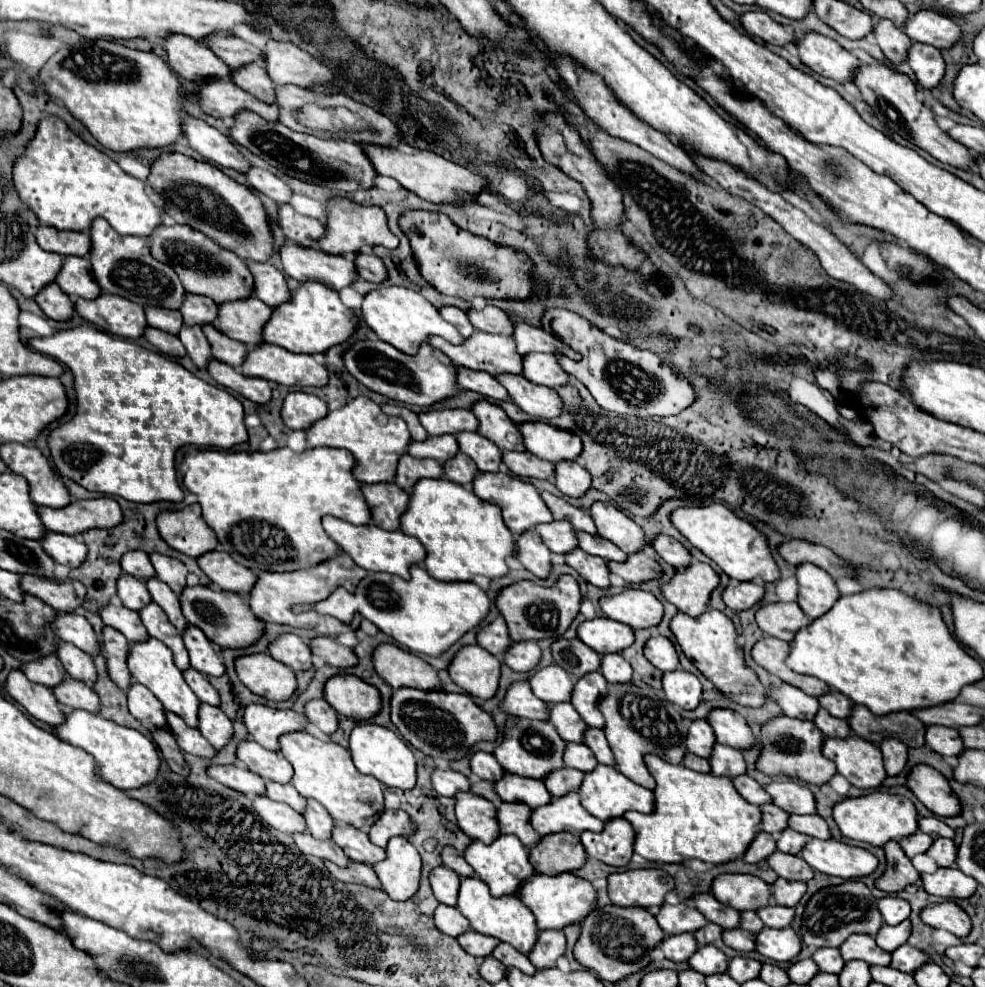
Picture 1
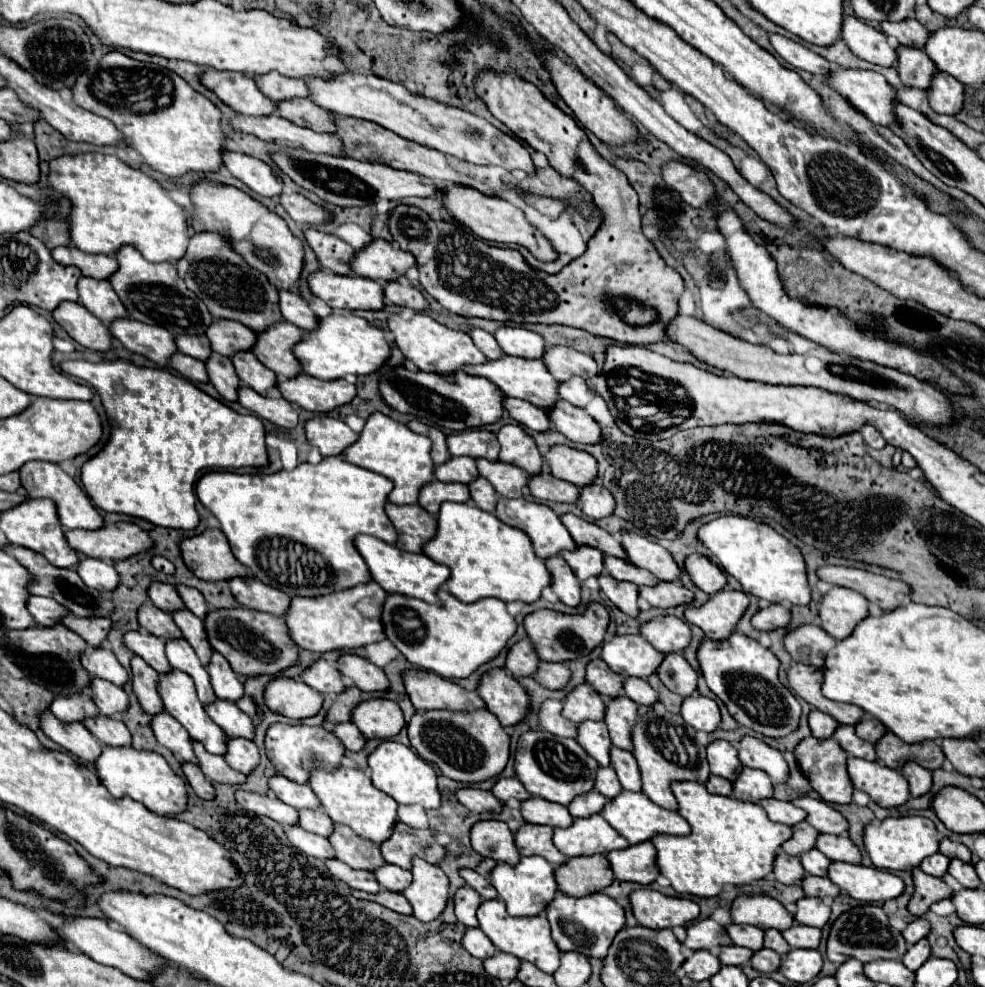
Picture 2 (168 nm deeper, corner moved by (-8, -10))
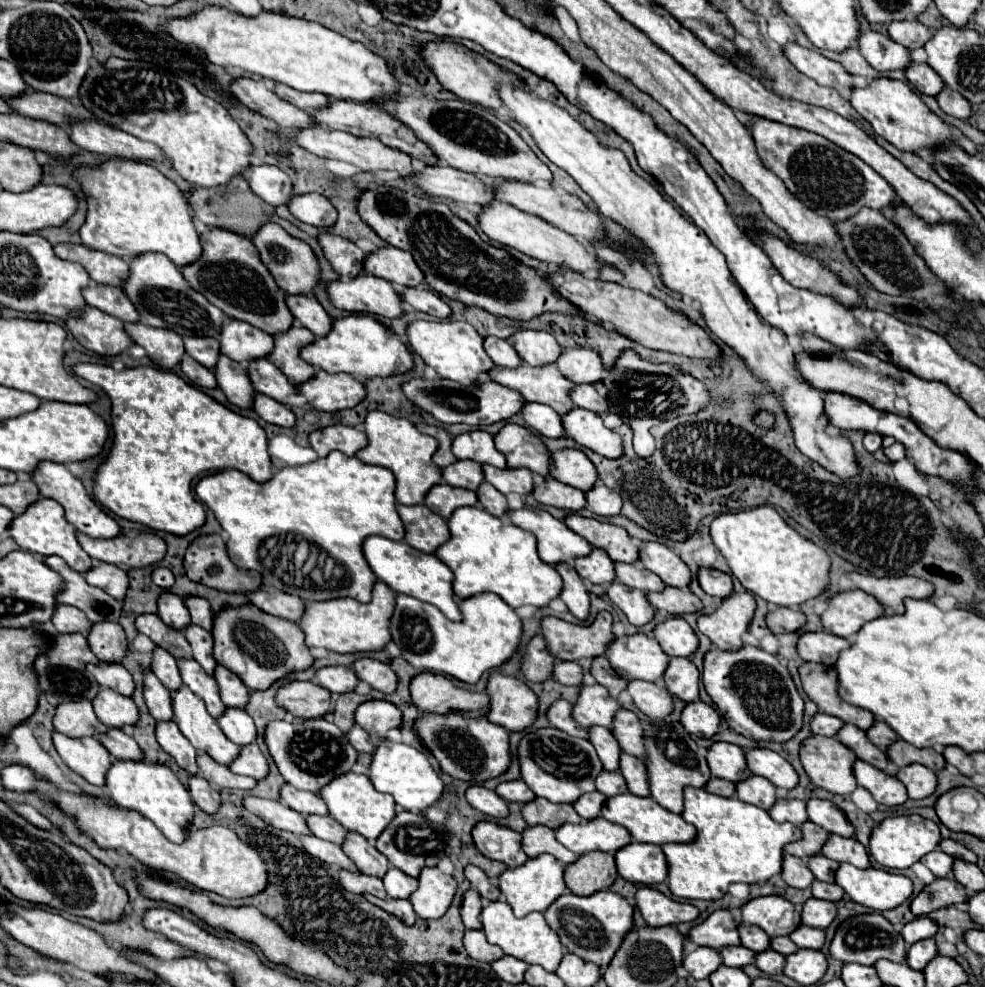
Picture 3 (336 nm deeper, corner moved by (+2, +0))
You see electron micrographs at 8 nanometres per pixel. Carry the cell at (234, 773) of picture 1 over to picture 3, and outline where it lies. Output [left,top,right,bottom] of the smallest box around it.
[243,796,311,834]

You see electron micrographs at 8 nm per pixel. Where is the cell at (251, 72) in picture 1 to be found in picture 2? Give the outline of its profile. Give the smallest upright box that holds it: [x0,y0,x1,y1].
[279,100,337,132]

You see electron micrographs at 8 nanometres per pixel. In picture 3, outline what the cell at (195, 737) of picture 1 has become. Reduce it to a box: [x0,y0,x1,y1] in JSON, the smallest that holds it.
[197,754,257,790]

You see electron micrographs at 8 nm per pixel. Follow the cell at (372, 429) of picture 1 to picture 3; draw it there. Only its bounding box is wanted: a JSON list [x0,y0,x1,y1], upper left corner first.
[355,412,443,504]

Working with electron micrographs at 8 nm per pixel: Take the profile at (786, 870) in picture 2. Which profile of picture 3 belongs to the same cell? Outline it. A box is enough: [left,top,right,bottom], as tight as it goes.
[781,854,813,888]

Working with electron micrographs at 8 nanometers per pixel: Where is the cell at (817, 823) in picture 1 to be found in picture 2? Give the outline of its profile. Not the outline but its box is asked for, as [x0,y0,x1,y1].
[817,834,861,864]

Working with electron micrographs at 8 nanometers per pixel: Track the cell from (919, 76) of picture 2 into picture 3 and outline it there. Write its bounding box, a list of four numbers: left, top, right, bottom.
[905,60,943,96]

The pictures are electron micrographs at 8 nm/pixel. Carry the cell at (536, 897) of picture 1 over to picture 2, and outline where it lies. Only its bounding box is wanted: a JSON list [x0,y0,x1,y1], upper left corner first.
[547,892,625,960]

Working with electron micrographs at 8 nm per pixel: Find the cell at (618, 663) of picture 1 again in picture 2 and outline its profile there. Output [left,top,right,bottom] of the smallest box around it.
[625,678,659,706]

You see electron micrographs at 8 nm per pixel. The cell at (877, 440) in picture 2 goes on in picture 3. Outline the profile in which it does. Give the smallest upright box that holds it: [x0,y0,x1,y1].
[863,432,881,452]

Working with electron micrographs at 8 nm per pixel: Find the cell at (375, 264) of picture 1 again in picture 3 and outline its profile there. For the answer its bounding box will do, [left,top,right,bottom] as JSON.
[399,286,451,320]

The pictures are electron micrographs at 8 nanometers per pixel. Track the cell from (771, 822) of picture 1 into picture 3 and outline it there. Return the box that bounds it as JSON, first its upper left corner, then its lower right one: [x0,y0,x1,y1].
[785,820,829,858]

